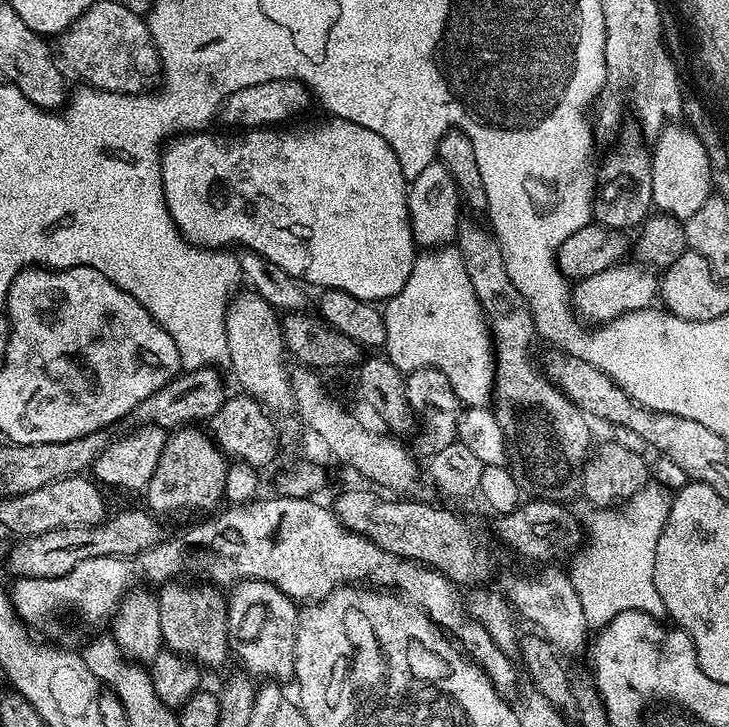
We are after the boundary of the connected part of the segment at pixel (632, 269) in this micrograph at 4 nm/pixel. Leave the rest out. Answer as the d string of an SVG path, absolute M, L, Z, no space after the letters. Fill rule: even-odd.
M621 262L602 270L602 274L590 274L585 280L579 281L570 295L575 315L585 325L599 326L631 312L651 309L655 305L652 303L657 303L659 294L660 280L653 269L635 262Z

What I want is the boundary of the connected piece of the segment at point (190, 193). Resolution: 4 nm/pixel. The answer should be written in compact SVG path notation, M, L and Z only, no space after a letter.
M328 118L325 121L325 124L320 124L317 128L308 128L305 132L248 130L243 134L232 134L229 140L224 136L204 136L208 134L192 134L181 139L176 142L181 144L174 145L172 149L169 147L160 158L162 186L168 212L172 215L172 221L176 223L176 229L180 231L180 235L193 246L203 246L208 250L224 250L232 246L228 244L241 244L239 246L241 249L260 255L276 266L280 266L286 274L292 276L293 280L303 282L305 285L313 284L316 290L345 292L358 300L369 302L387 302L406 286L418 255L418 245L412 236L408 217L409 181L405 180L402 166L394 150L386 142L386 138L354 122L335 118Z

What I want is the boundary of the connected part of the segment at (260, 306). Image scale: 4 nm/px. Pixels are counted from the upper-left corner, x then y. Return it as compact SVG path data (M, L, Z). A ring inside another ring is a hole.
M244 291L233 296L226 314L229 365L232 364L232 372L245 395L258 401L269 413L291 413L295 407L289 371L284 366L286 349L281 317L258 293Z

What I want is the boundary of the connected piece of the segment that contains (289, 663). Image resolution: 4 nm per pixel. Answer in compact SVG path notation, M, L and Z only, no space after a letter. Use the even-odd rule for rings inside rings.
M272 584L241 585L227 601L228 638L231 651L240 659L249 677L260 680L288 680L296 675L296 629L298 606Z

